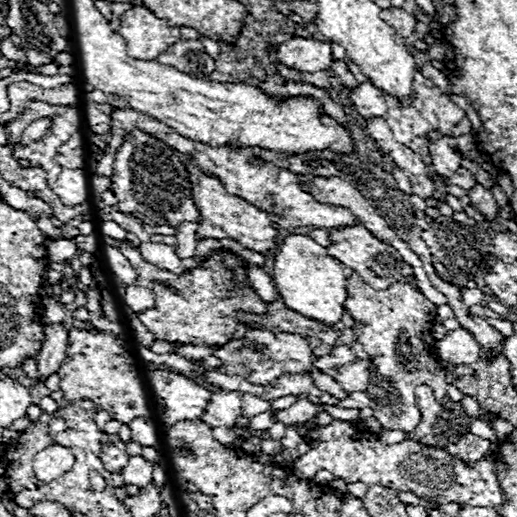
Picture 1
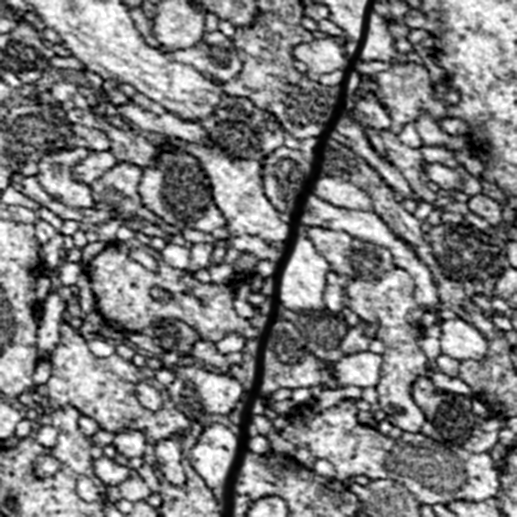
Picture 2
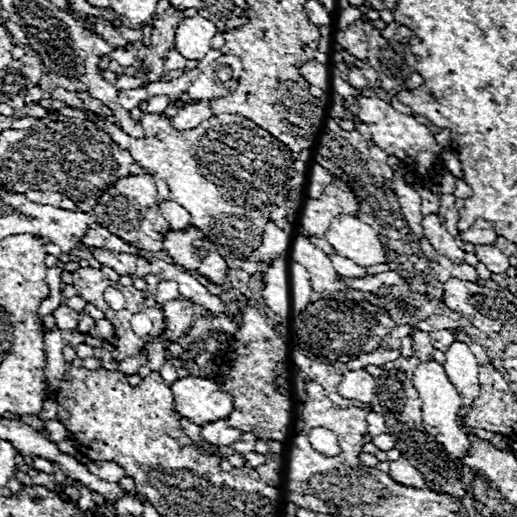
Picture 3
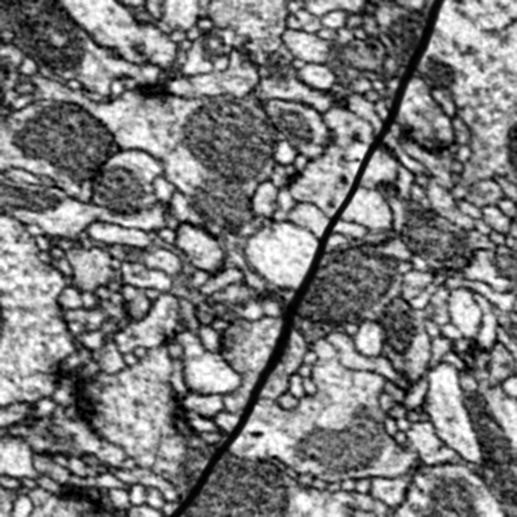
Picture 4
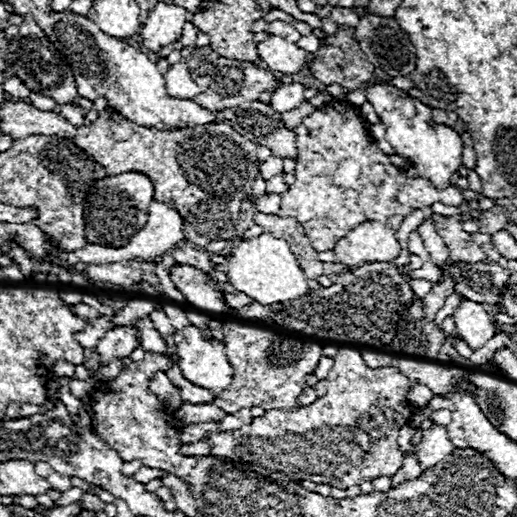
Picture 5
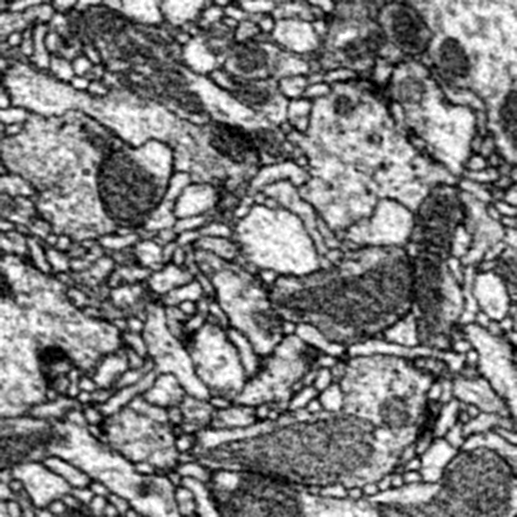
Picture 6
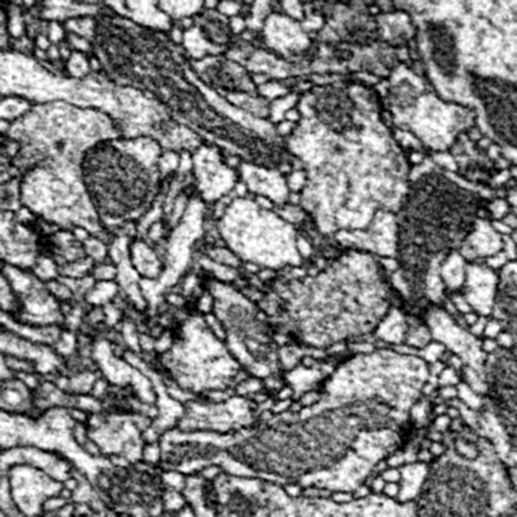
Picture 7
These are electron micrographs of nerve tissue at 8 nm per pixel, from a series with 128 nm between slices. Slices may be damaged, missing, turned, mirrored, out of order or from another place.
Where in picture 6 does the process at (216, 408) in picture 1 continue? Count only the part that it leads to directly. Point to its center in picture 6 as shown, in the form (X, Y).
(170, 355)

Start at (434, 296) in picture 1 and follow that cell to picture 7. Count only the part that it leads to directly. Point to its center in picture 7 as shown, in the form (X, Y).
(380, 238)

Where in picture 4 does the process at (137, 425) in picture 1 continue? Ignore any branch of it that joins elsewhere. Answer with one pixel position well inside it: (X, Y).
(58, 432)

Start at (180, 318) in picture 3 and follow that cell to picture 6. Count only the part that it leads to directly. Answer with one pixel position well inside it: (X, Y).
(107, 374)

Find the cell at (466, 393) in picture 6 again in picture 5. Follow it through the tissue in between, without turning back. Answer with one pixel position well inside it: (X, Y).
(436, 373)

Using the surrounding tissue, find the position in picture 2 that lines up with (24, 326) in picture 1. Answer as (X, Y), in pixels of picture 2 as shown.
(12, 331)

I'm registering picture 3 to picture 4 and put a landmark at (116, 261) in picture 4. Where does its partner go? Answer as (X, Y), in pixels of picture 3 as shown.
(118, 281)

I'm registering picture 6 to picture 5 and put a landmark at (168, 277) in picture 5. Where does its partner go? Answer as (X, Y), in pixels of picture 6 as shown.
(185, 252)

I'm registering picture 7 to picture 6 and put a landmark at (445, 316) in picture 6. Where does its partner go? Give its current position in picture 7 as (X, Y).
(430, 320)

